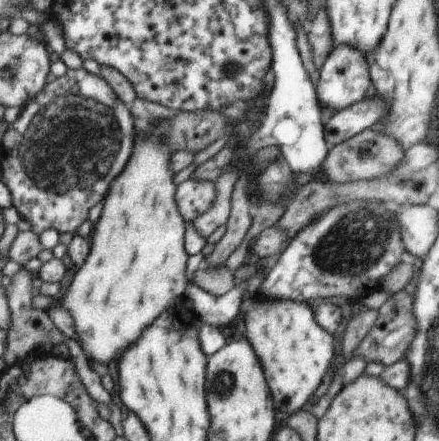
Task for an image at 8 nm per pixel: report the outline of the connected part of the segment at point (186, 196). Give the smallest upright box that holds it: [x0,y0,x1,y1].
[177,178,217,222]

